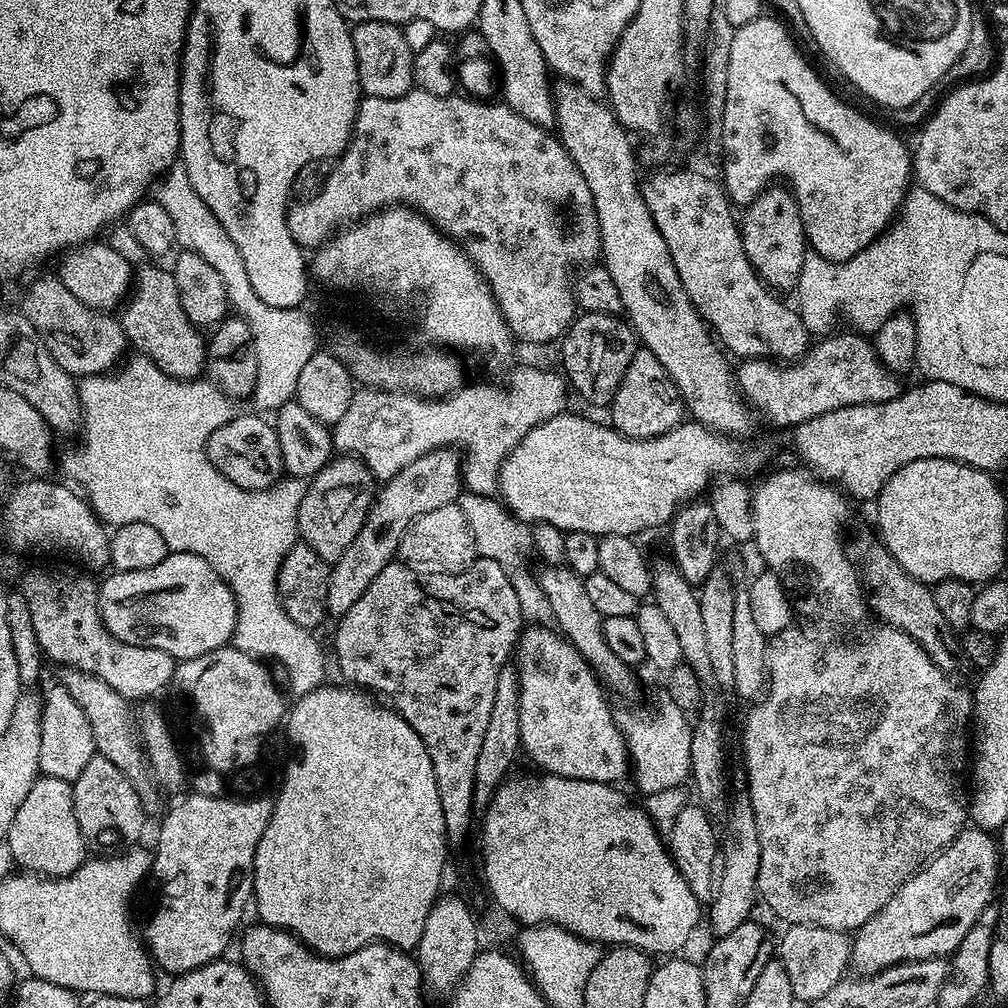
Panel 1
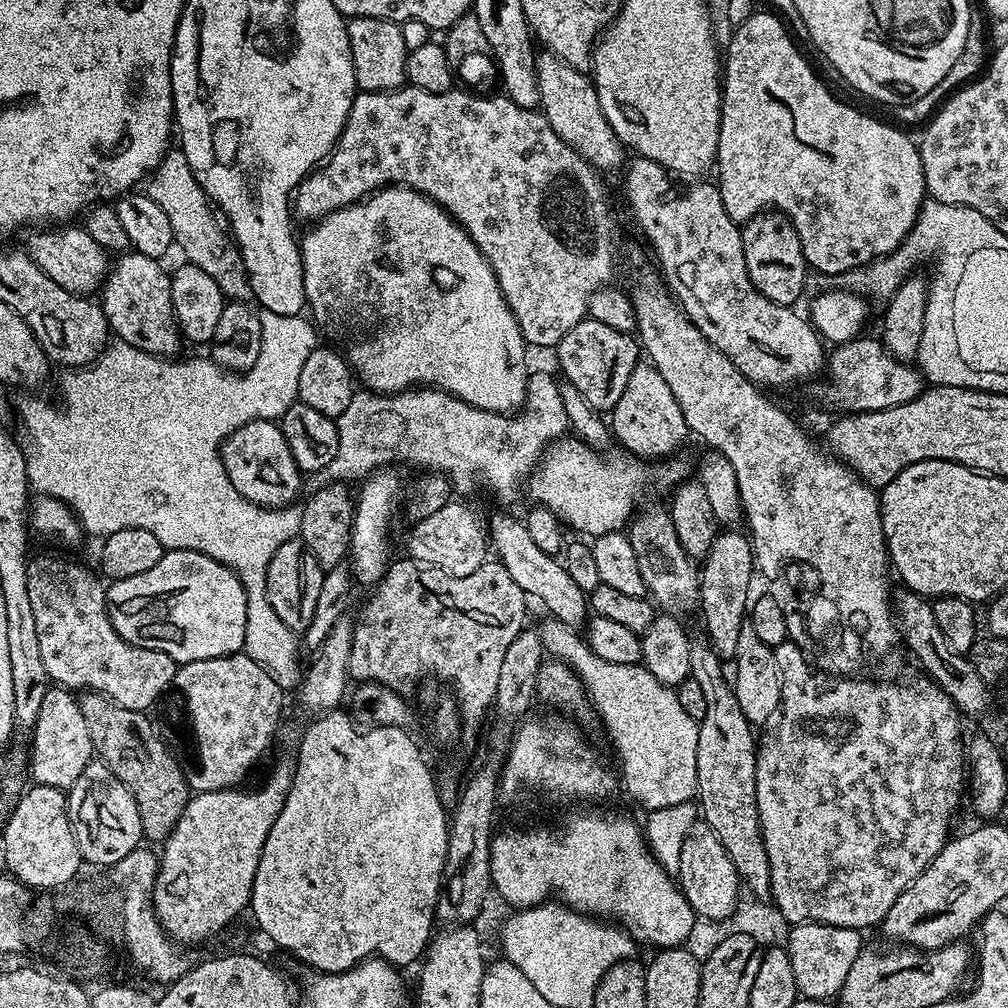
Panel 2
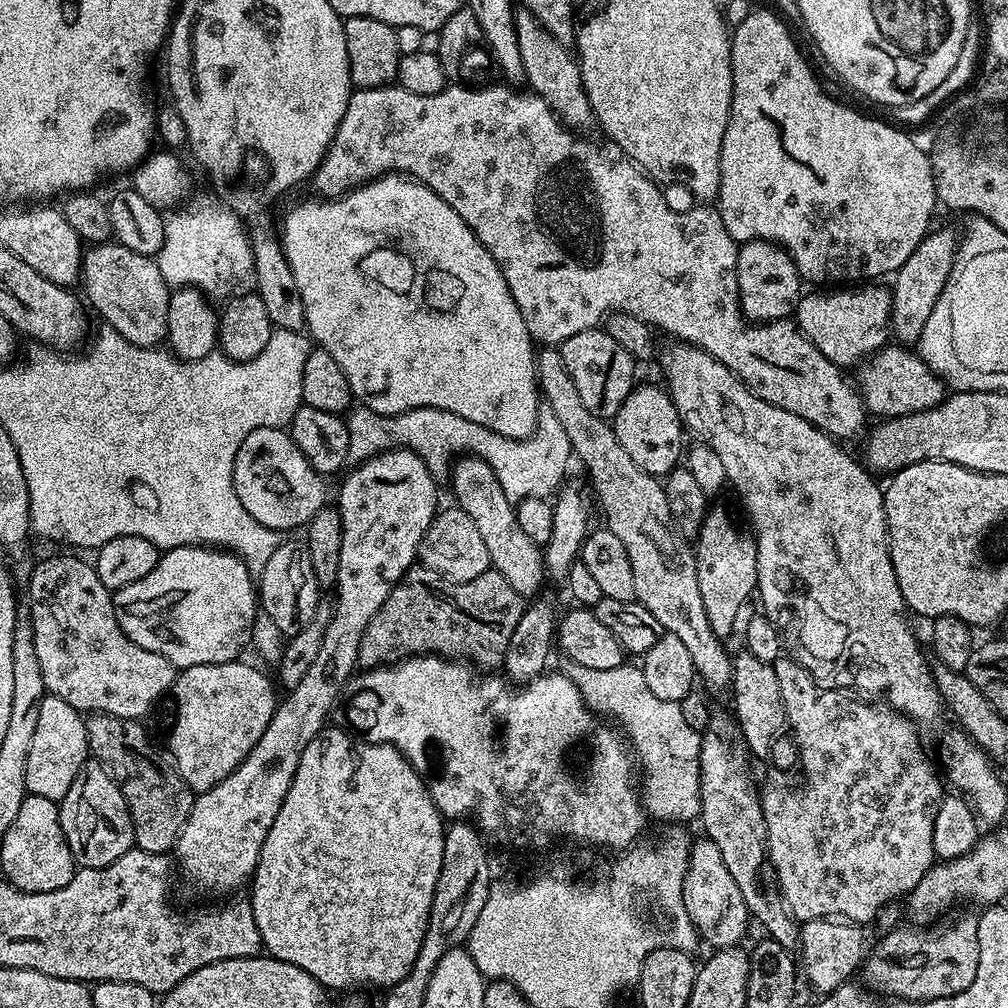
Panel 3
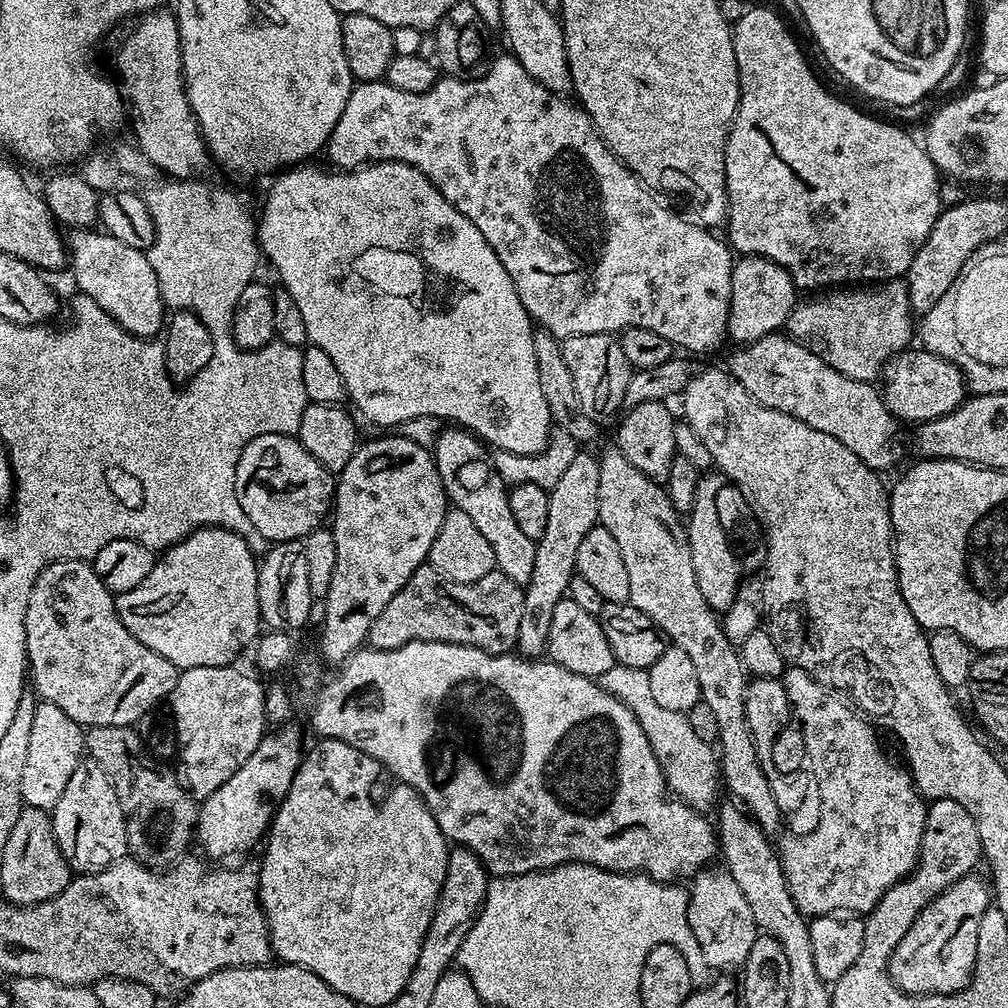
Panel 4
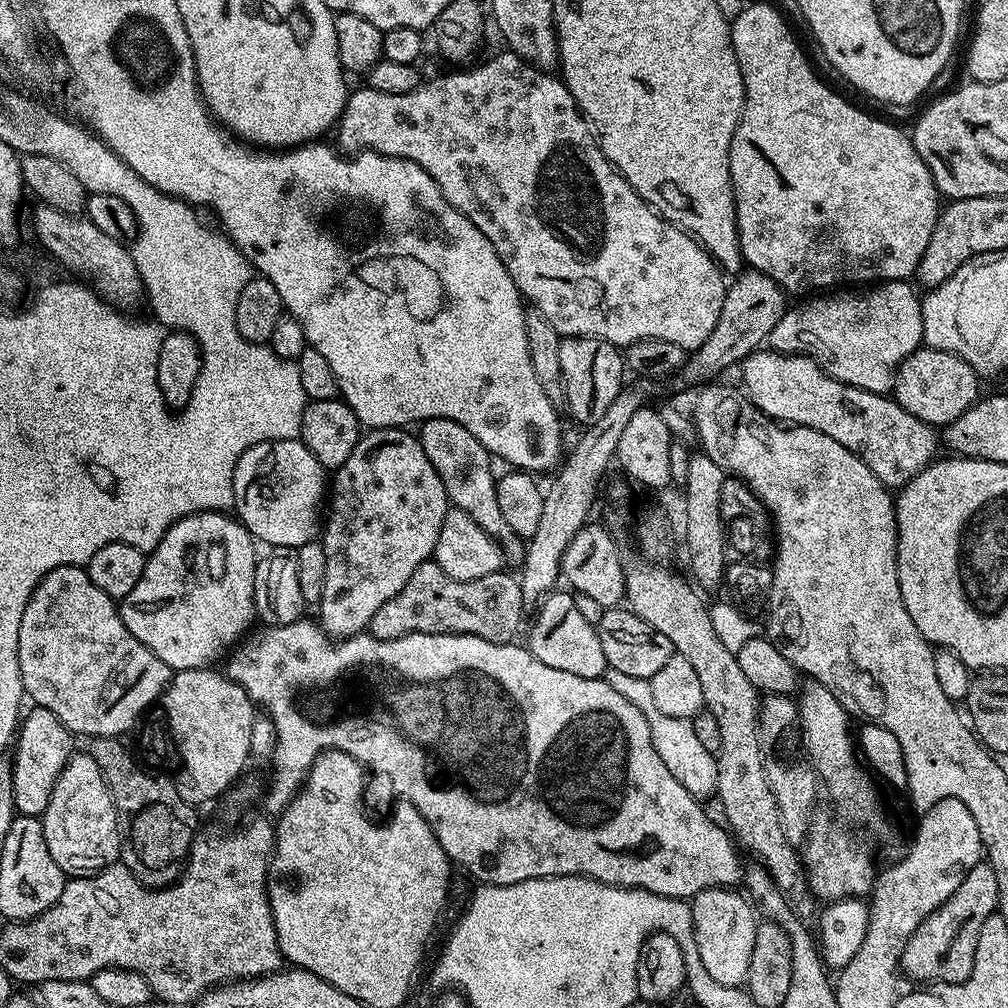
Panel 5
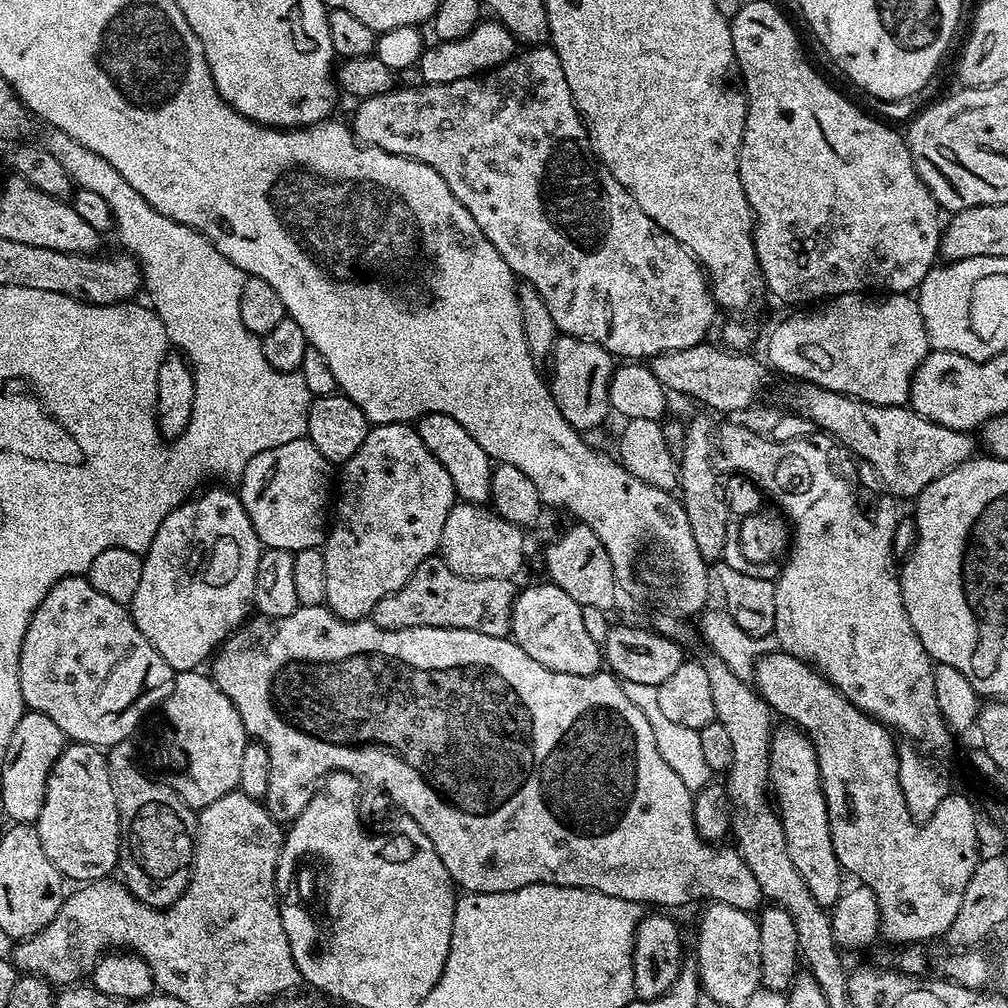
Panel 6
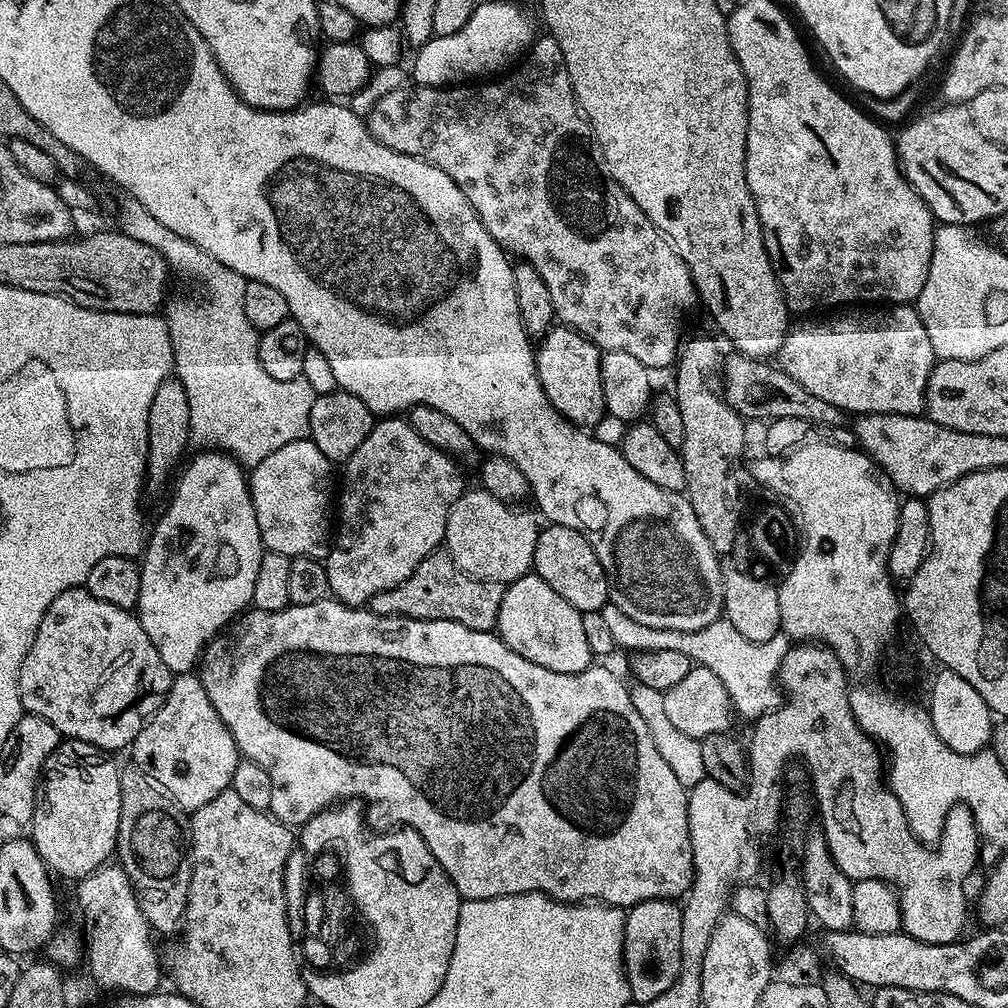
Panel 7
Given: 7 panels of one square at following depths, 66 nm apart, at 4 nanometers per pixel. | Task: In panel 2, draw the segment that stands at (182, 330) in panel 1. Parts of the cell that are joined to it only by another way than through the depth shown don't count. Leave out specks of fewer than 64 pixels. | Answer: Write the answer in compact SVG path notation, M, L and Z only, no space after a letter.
M128 250L119 257L120 260L107 273L108 281L104 284L104 300L102 307L104 316L108 320L108 327L119 339L124 340L130 346L134 346L143 352L149 352L155 356L165 358L173 355L179 344L182 344L178 335L176 317L172 314L172 276L164 273L164 268L159 259L143 256L135 250Z

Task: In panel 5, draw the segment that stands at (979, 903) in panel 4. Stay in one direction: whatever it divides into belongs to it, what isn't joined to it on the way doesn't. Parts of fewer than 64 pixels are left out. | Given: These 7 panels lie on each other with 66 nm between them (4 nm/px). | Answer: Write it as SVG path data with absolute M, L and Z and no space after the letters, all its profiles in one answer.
M987 862L976 864L964 875L962 886L958 886L952 897L924 920L906 942L900 958L903 975L912 980L933 980L936 986L963 984L970 978L974 966L982 924L986 918L997 915L999 906L998 878L992 865Z

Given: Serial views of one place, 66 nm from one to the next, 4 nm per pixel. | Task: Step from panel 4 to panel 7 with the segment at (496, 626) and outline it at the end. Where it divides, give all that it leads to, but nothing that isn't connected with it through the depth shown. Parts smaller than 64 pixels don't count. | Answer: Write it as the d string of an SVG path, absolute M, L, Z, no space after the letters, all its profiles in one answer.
M437 550L418 562L418 570L398 586L374 594L366 605L379 616L405 616L415 620L449 620L470 630L492 632L498 622L505 585L489 580L475 580L460 571L447 551Z

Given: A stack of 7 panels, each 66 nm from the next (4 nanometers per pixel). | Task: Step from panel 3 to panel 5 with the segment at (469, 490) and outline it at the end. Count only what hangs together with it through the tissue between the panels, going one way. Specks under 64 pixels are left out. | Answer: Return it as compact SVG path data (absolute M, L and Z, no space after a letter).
M428 419L421 423L418 439L431 464L438 470L439 477L446 486L449 503L463 512L470 514L478 526L482 526L493 539L509 535L509 528L502 518L502 512L496 498L496 473L492 470L494 465L491 453L478 442L478 438L464 426L454 422L453 419Z

